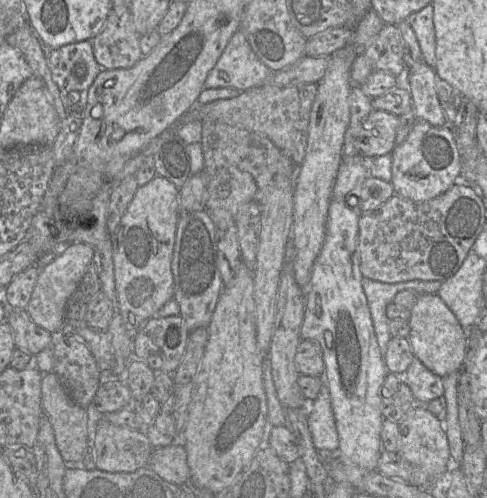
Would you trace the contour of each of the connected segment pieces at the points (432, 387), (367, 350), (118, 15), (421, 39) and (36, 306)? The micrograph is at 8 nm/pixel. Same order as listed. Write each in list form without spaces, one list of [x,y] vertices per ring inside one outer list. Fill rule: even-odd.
[[[417,357],[405,373],[398,375],[411,388],[417,404],[428,403],[444,395],[443,378],[429,370]]]
[[[346,158],[341,162],[333,185],[328,208],[326,234],[323,246],[313,264],[311,279],[306,295],[306,310],[301,327],[303,339],[317,340],[325,362],[324,378],[329,387],[332,410],[339,436],[339,450],[355,464],[376,470],[382,452],[382,428],[384,417],[381,411],[381,388],[388,369],[380,352],[373,320],[362,286],[358,242],[358,221],[362,213],[345,202],[346,195],[369,174],[369,159]]]
[[[112,6],[104,26],[91,40],[94,57],[103,69],[130,68],[143,57],[139,38],[130,6]]]
[[[429,4],[419,11],[410,14],[406,21],[412,27],[422,53],[422,60],[430,67],[436,66],[436,38],[433,23],[433,6]]]
[[[83,242],[70,244],[61,254],[39,269],[38,278],[26,307],[31,320],[53,335],[60,332],[65,307],[80,284],[86,268],[92,263],[94,248]]]

